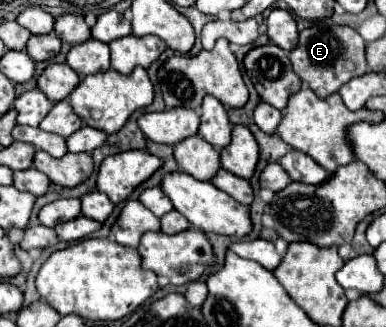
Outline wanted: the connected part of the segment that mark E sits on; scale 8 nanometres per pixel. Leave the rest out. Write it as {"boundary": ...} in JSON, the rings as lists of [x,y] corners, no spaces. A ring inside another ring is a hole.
{"boundary":[[[313,23],[311,27],[303,29],[299,33],[297,47],[289,51],[289,61],[293,65],[293,71],[297,71],[299,79],[307,83],[315,91],[317,97],[327,97],[331,93],[337,93],[341,85],[345,85],[351,77],[367,73],[365,41],[355,29],[347,25]],[[347,61],[353,63],[353,69],[347,67]]]}

